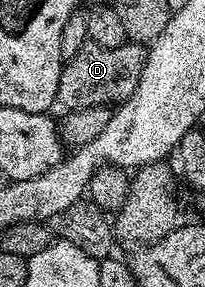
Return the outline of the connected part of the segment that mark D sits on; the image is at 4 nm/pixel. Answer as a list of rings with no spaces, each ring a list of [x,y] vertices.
[[[88,40],[79,53],[61,67],[57,101],[65,104],[69,111],[94,109],[100,105],[116,107],[126,101],[139,83],[139,75],[145,66],[146,46],[127,43],[123,47],[99,47]]]

